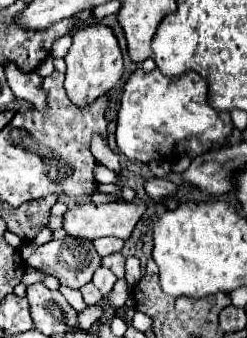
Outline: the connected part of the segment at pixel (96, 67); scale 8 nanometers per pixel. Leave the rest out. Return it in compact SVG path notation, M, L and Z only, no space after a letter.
M92 23L86 27L80 27L74 33L74 43L68 49L66 57L66 79L64 79L64 89L68 99L76 105L76 107L86 107L92 101L96 101L98 97L102 97L106 91L110 91L124 73L124 59L118 47L118 41L112 33L112 29L108 29L102 23Z

